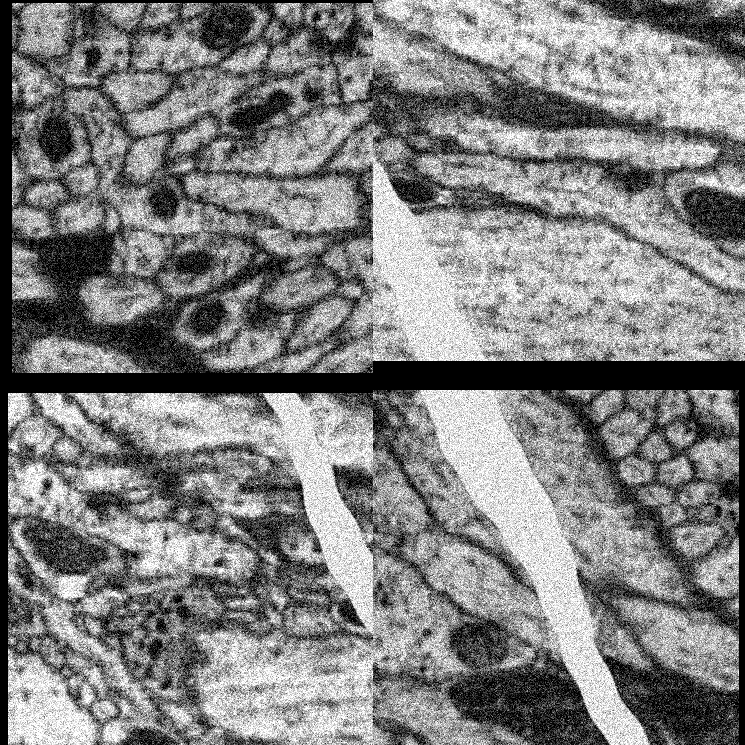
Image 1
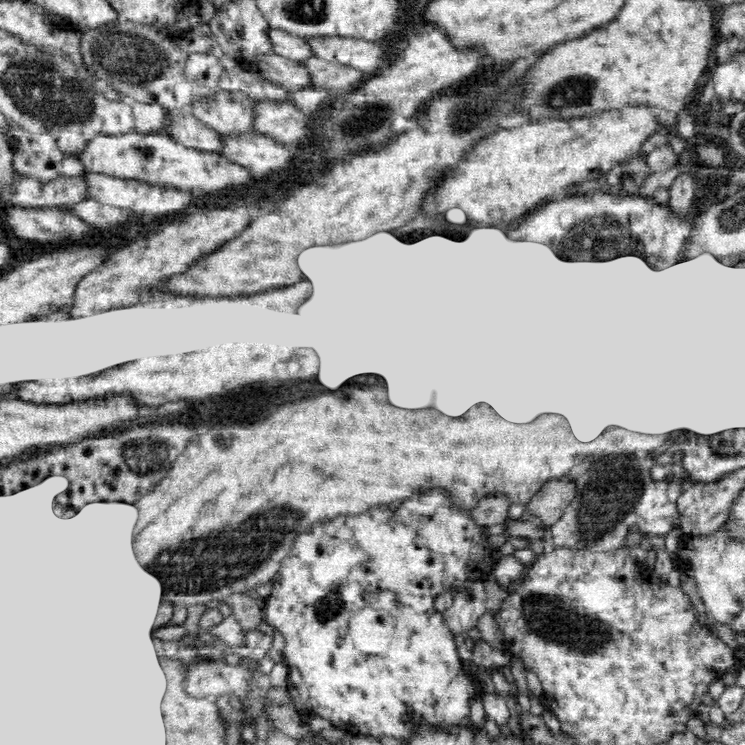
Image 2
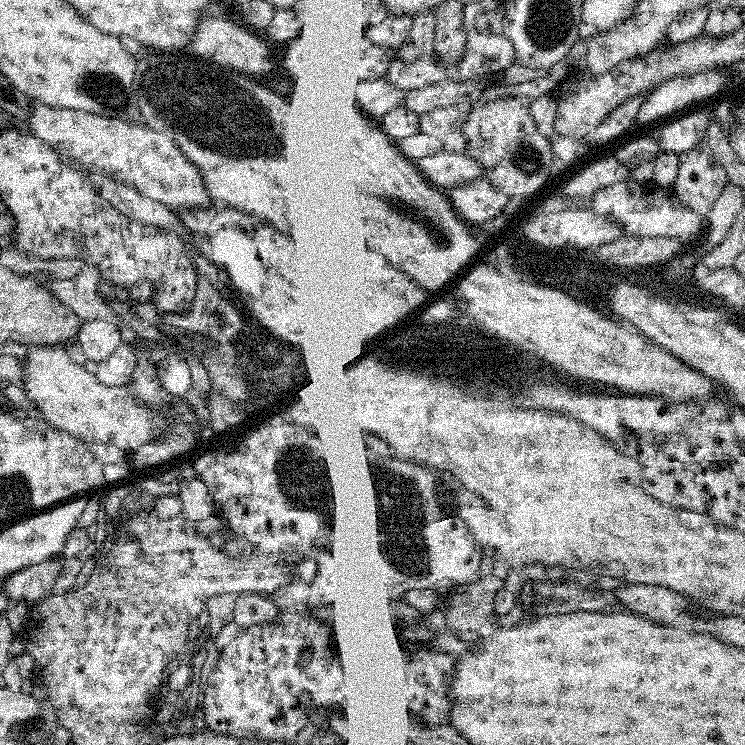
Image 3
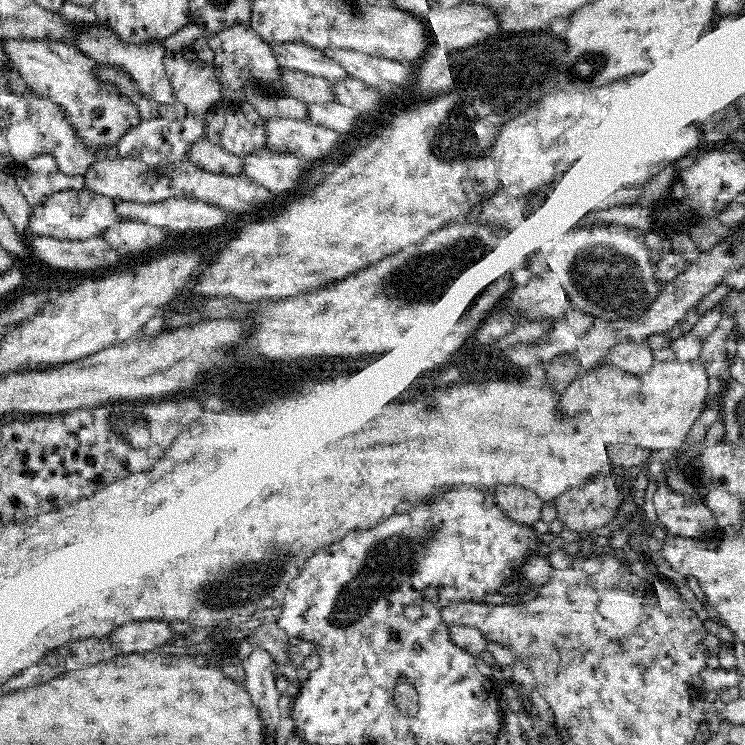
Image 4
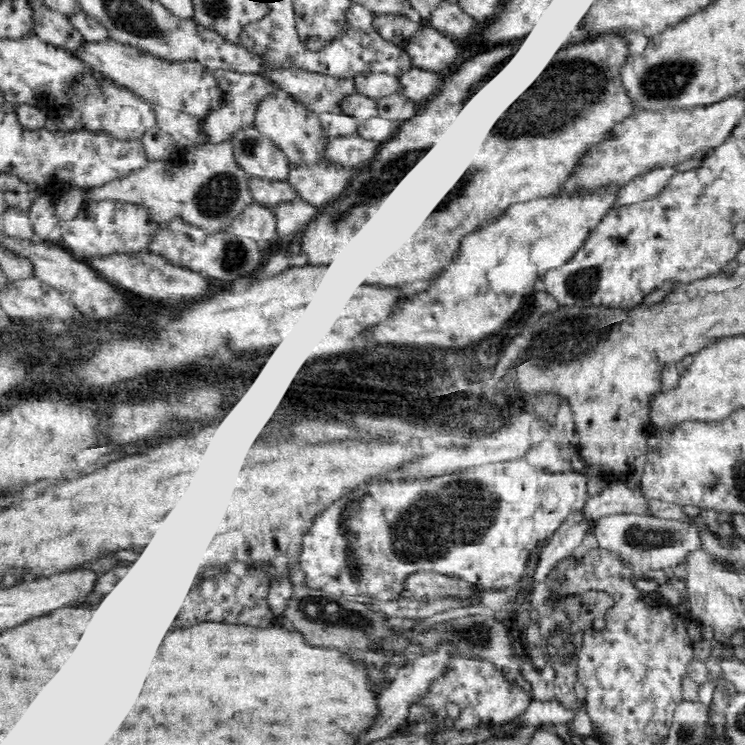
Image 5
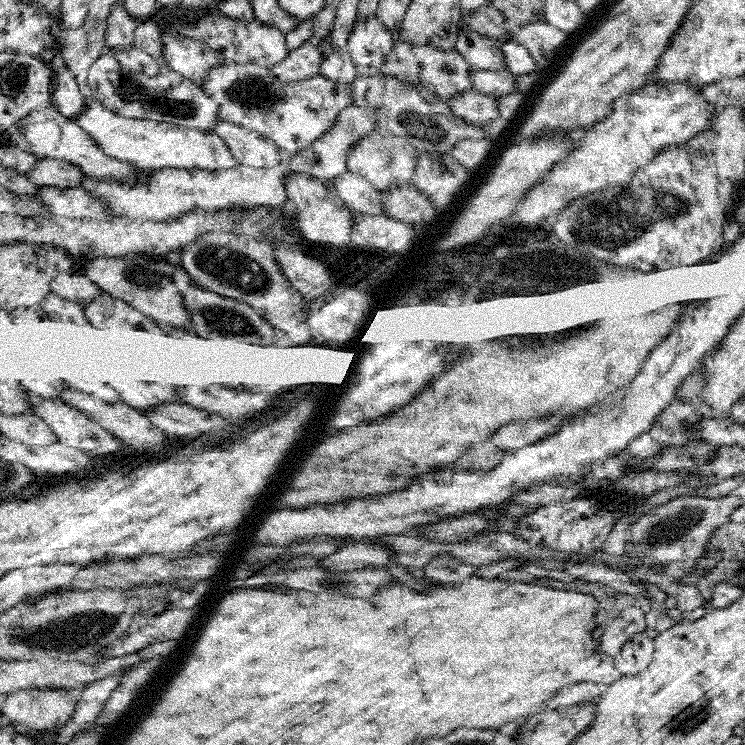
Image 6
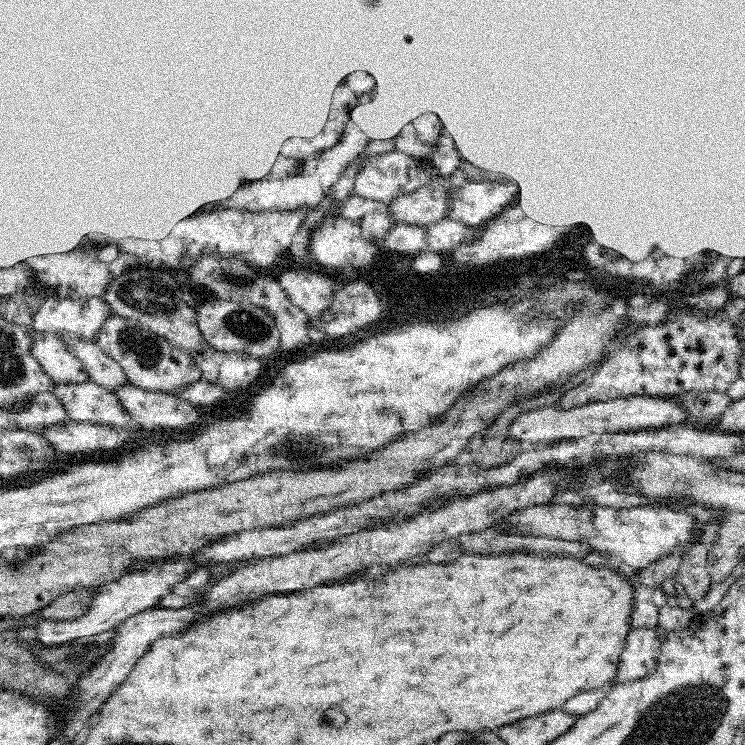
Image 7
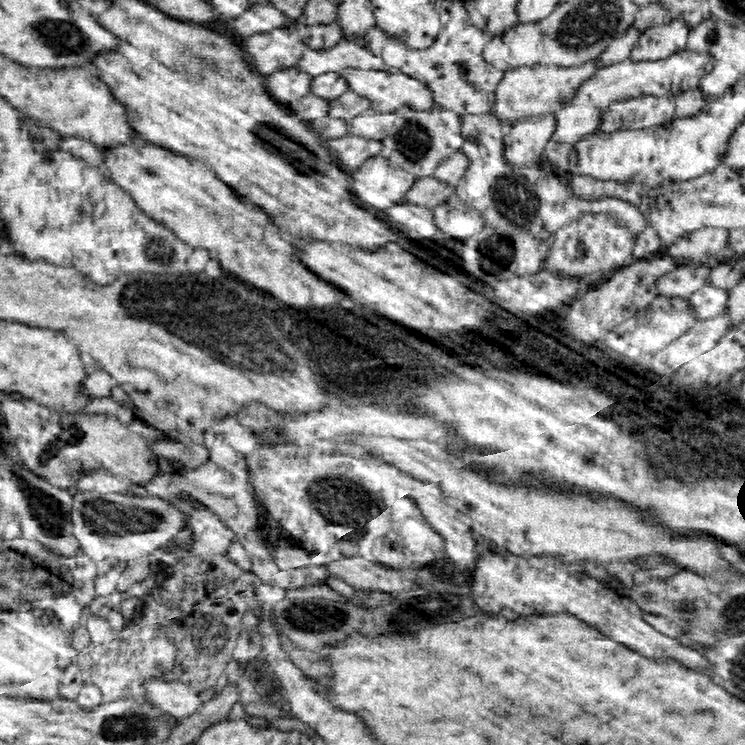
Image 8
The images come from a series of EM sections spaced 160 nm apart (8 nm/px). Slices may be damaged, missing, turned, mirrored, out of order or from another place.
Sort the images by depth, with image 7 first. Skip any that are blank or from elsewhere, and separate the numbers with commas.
7, 6, 1, 8, 5, 3, 4, 2

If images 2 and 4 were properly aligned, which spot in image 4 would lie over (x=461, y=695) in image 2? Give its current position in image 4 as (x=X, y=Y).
(x=473, y=710)

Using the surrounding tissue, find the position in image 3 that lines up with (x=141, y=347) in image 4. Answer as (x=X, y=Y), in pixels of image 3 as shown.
(x=617, y=338)

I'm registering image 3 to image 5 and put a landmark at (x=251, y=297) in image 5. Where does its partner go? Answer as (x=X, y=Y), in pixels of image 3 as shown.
(x=499, y=279)

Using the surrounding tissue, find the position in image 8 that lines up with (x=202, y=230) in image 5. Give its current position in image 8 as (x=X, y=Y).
(x=527, y=230)

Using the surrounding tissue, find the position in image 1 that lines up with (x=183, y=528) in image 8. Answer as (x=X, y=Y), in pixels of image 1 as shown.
(x=156, y=565)

